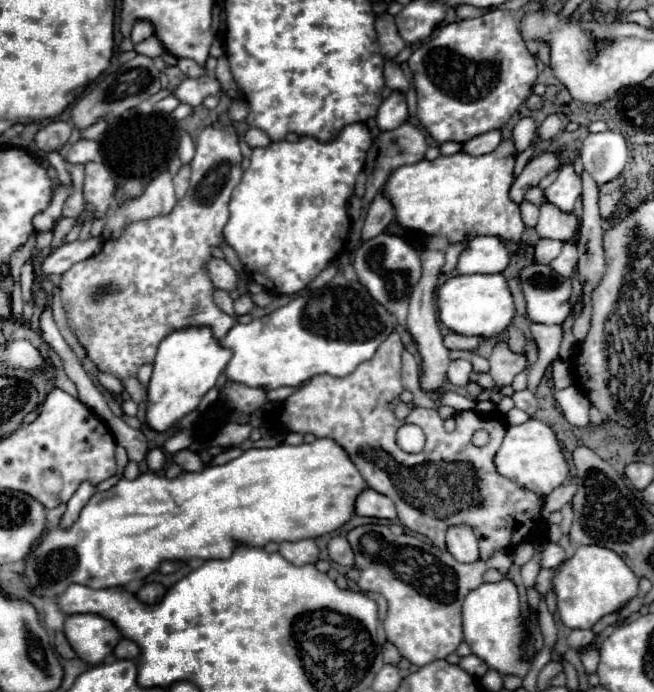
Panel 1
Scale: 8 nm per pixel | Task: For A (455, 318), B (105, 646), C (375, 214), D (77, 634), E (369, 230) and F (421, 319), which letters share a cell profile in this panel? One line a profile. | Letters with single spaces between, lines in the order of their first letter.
A
B D
C E
F

